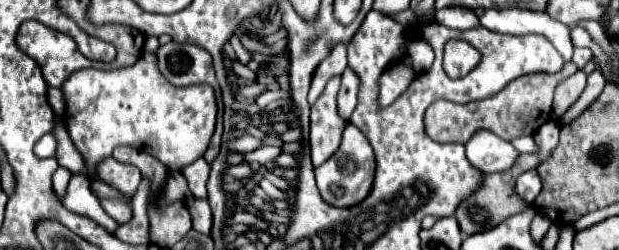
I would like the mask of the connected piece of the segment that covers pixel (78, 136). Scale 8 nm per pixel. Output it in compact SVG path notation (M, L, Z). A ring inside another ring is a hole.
M144 52L136 64L118 70L84 68L72 74L62 86L66 102L66 128L84 158L88 174L96 178L100 162L112 156L116 146L144 150L180 172L200 158L214 134L216 98L210 86L176 88L158 70L156 56Z

